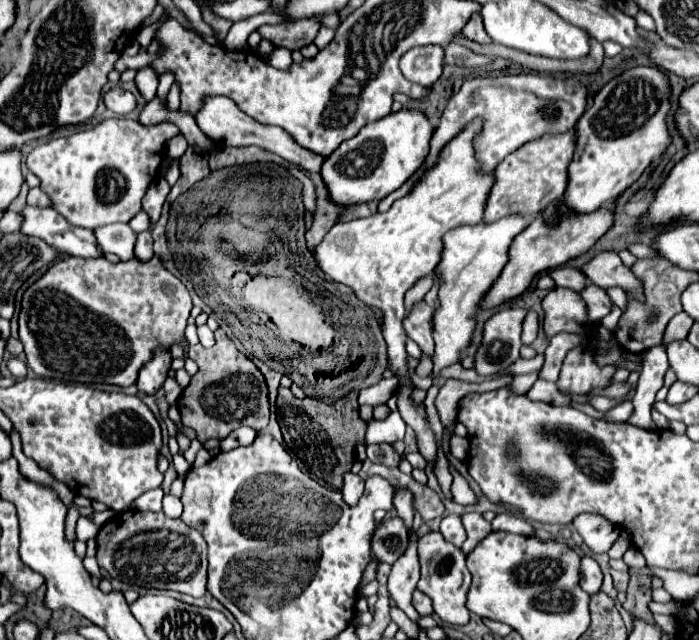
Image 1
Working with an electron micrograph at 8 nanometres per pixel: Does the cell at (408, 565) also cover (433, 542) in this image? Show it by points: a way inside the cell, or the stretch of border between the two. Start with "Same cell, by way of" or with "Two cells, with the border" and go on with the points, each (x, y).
Two cells, with the border (419, 538), (417, 542), (417, 552), (419, 555), (421, 575), (420, 580), (417, 584), (417, 589), (414, 591), (412, 597), (412, 605), (421, 616)

